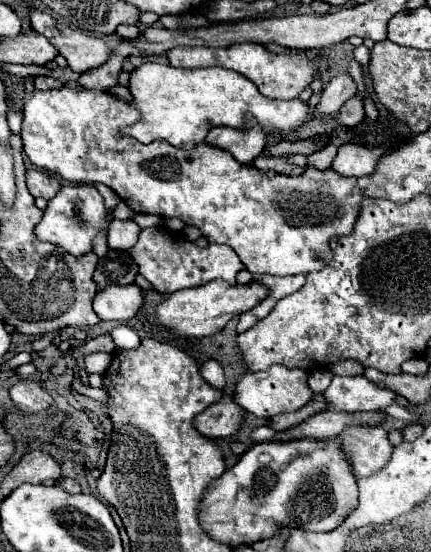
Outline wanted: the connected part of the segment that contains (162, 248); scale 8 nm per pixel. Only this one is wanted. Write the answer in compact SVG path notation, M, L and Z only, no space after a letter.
M144 228L140 230L138 242L128 250L132 260L138 264L140 274L152 284L160 294L172 294L184 288L194 288L208 284L212 280L224 280L236 284L236 274L244 268L238 254L224 244L210 244L208 248L198 248L194 242L184 240L180 234L168 228Z

